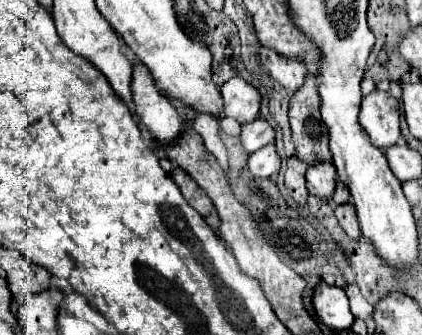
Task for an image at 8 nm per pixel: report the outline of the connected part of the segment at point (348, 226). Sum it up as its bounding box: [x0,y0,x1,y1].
[335,204,361,240]

